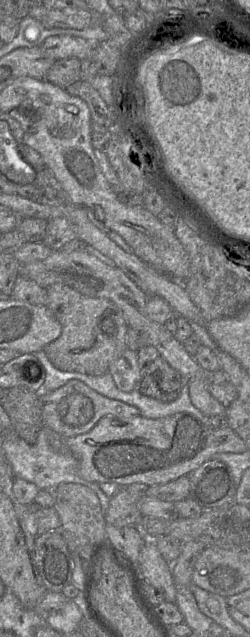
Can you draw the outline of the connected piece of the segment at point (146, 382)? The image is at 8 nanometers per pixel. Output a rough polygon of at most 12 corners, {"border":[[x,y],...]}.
{"border":[[161,355],[138,390],[162,402],[175,400],[187,381]]}

